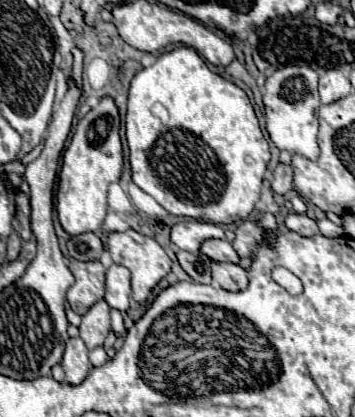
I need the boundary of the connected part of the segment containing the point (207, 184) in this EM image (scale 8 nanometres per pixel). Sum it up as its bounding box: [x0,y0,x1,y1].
[126,47,270,223]

